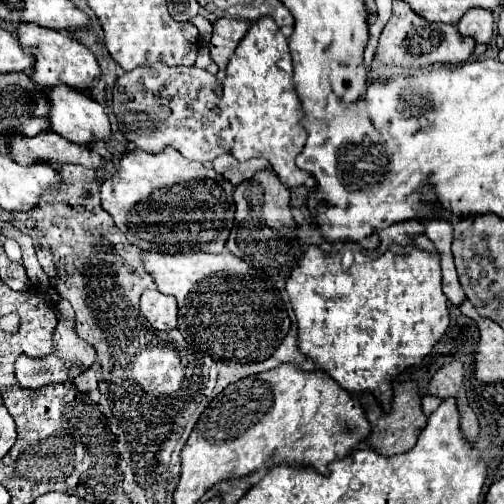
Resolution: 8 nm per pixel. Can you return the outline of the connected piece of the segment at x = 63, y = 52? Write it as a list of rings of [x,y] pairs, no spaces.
[[[21,23],[19,25],[19,43],[27,53],[33,53],[37,63],[33,69],[31,79],[39,85],[39,87],[55,87],[57,83],[79,89],[79,91],[87,91],[93,81],[101,75],[101,67],[95,59],[95,55],[79,41],[75,41],[71,35],[53,31],[53,29],[43,29],[39,25],[31,25],[31,23]]]

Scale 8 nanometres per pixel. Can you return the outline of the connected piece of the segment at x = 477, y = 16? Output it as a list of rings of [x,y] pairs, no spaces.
[[[469,9],[457,23],[459,33],[475,39],[477,43],[489,43],[493,35],[493,15],[487,9]]]

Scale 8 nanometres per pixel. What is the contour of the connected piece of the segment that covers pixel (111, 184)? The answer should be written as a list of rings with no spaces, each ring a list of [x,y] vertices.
[[[171,147],[157,155],[141,149],[127,151],[117,173],[101,185],[101,205],[129,243],[165,255],[223,253],[235,223],[233,185]]]

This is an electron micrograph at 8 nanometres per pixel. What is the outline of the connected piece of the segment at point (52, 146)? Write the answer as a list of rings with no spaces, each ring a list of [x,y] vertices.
[[[53,131],[35,135],[31,139],[13,137],[11,141],[7,141],[7,145],[11,149],[13,161],[21,165],[49,163],[49,165],[61,167],[61,165],[73,163],[73,165],[83,165],[87,169],[95,169],[103,165],[103,159],[93,149],[71,143]]]

